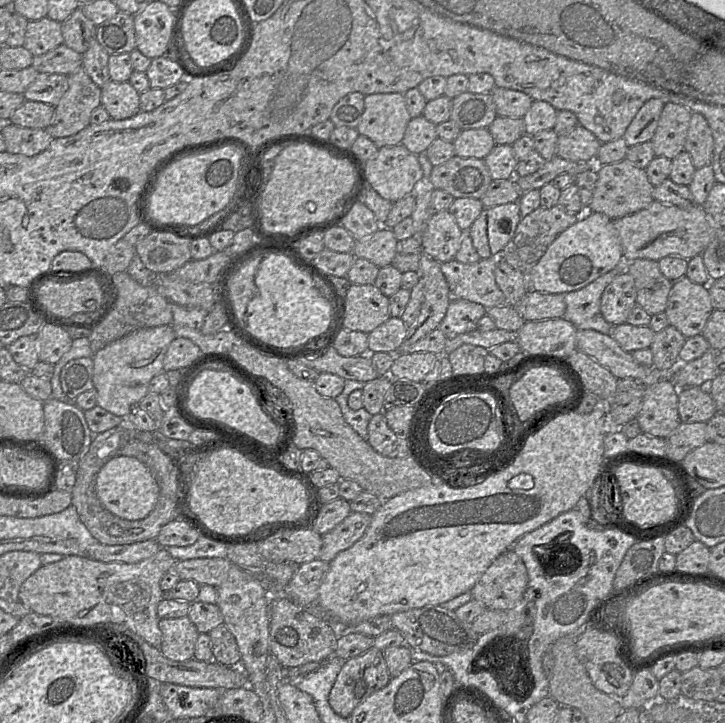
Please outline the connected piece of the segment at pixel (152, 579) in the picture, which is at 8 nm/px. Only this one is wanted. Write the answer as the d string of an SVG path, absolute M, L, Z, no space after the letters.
M161 547L159 551L153 556L142 560L137 563L129 564L122 562L102 562L97 561L88 557L81 557L77 555L67 555L61 561L41 565L41 567L36 570L31 576L29 576L21 585L19 590L19 601L28 607L31 612L35 612L41 615L52 616L55 619L59 619L62 622L69 622L73 624L81 624L81 625L94 625L99 623L109 623L114 624L115 626L123 629L129 630L133 633L136 633L150 645L160 648L162 643L162 632L159 628L159 617L157 615L157 606L159 602L164 598L164 592L160 587L160 581L162 577L170 570L171 566L175 563L175 561L183 561L174 559L171 554L167 551L166 548Z

